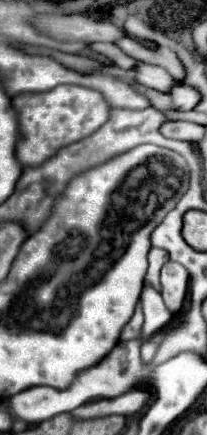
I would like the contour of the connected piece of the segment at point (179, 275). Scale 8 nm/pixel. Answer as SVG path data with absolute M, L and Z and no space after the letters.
M167 262L161 268L161 296L171 312L179 312L187 292L187 270L177 262Z

